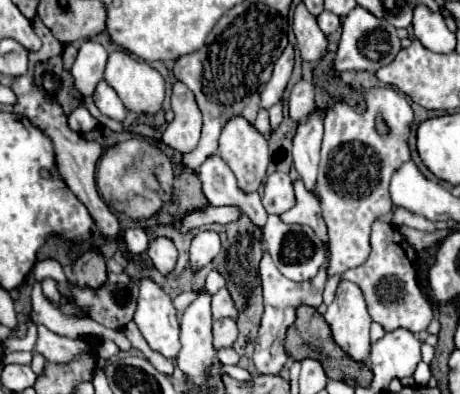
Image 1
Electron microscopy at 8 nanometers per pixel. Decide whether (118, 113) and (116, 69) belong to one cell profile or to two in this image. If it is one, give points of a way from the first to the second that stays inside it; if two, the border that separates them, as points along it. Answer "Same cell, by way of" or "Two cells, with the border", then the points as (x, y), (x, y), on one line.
Two cells, with the border (103, 80), (116, 91), (118, 97), (120, 97), (122, 103), (124, 103), (129, 111)

